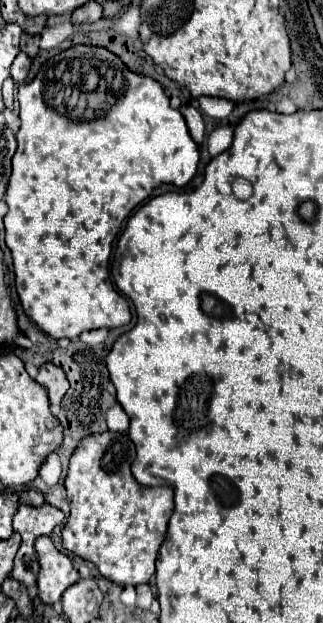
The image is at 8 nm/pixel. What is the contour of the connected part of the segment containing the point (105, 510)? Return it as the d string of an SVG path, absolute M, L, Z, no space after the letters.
M105 430L101 434L89 434L83 438L69 460L69 470L65 478L67 500L71 506L71 514L63 528L63 546L93 562L101 576L113 580L115 584L145 584L155 574L155 560L161 542L165 540L167 522L173 510L173 490L169 486L149 488L139 484L131 474L131 462L135 458L135 444L127 432L111 432Z

